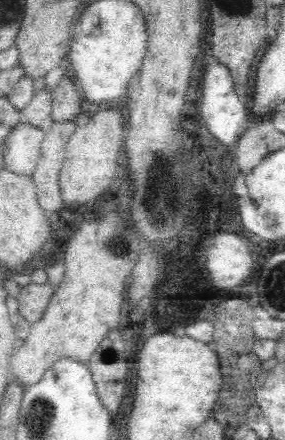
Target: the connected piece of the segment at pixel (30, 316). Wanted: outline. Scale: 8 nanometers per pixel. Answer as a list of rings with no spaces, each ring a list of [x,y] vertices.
[[[30,282],[26,286],[21,286],[20,293],[16,297],[20,307],[19,313],[31,323],[41,319],[54,290],[55,287],[49,284],[37,285]]]

